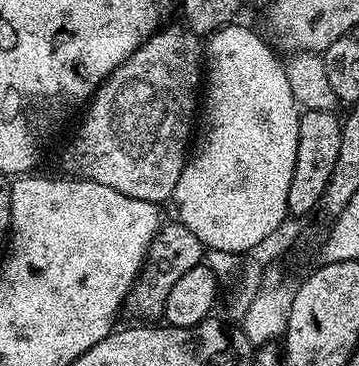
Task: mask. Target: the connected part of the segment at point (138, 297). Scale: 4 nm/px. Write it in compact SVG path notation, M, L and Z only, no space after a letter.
M179 221L166 222L158 230L156 237L151 241L149 253L145 257L145 266L137 274L137 280L133 282L133 288L129 291L129 296L125 299L123 308L124 314L129 314L133 321L157 321L164 316L165 306L167 305L167 293L171 293L171 288L187 269L195 269L202 266L201 259L207 254L206 248Z

